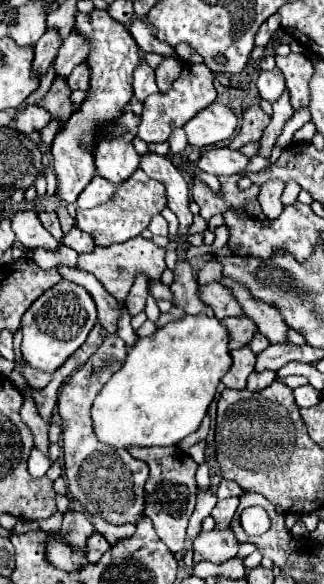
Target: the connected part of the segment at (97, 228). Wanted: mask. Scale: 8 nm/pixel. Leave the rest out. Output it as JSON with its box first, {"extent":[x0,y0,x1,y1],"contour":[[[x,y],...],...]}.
{"extent":[76,170,166,246],"contour":[[[140,170],[136,174],[132,174],[124,184],[120,184],[118,192],[114,194],[114,198],[98,208],[90,208],[90,210],[78,210],[76,218],[78,218],[78,228],[92,234],[98,246],[110,246],[116,242],[126,242],[134,236],[138,236],[142,230],[148,228],[152,216],[160,214],[166,208],[166,190],[164,184],[144,176]]]}

